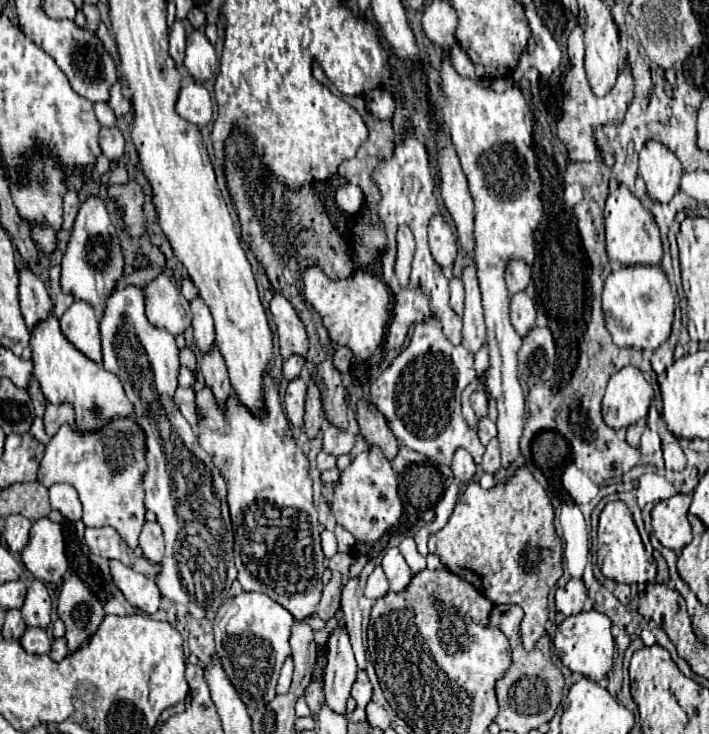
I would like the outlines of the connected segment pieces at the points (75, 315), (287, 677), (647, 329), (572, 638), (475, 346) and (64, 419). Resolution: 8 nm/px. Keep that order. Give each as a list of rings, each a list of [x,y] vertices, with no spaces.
[[[76,299],[60,317],[60,329],[80,353],[98,365],[102,363],[98,317],[88,303]]]
[[[288,657],[282,665],[282,671],[280,671],[280,677],[278,677],[278,685],[276,685],[276,691],[278,693],[288,693],[290,689],[290,681],[292,681],[292,673],[294,673],[294,663],[292,659]]]
[[[622,265],[606,277],[602,307],[606,327],[618,347],[658,349],[671,333],[674,319],[674,295],[662,267],[654,265]]]
[[[596,609],[580,611],[572,617],[566,617],[562,625],[558,625],[558,631],[554,637],[554,647],[562,663],[570,671],[586,675],[592,681],[604,681],[606,673],[612,669],[612,663],[614,663],[614,637],[610,633],[610,627],[612,627],[610,619]]]
[[[468,265],[464,267],[462,281],[466,287],[466,307],[464,307],[464,327],[462,327],[462,345],[476,353],[486,339],[486,327],[484,327],[484,317],[482,317],[482,297],[480,297],[480,287],[478,287],[478,277],[476,277],[476,267]]]
[[[68,403],[48,405],[46,407],[46,415],[44,415],[46,433],[54,435],[64,423],[68,423],[68,425],[74,423],[74,409],[72,409],[72,405],[68,405]]]

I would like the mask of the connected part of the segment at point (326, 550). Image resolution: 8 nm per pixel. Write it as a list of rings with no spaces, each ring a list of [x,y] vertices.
[[[330,529],[322,531],[322,553],[324,553],[326,559],[330,559],[330,557],[334,557],[338,553],[338,549],[336,549],[336,537],[334,537],[334,533]]]

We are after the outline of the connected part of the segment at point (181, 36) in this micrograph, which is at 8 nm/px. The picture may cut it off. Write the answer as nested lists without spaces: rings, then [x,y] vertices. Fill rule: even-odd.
[[[176,19],[174,25],[170,27],[170,55],[176,59],[178,67],[182,67],[184,47],[186,47],[186,29],[184,29],[184,23]]]

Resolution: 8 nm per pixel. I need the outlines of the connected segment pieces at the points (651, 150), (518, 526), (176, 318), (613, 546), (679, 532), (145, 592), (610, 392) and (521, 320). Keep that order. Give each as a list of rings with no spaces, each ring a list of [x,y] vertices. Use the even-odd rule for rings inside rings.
[[[646,141],[640,151],[640,175],[654,201],[668,203],[680,187],[682,165],[678,157],[660,141]]]
[[[526,467],[492,489],[482,489],[480,483],[470,481],[458,497],[448,523],[430,537],[428,549],[492,603],[520,605],[524,609],[520,639],[526,651],[534,649],[536,641],[546,633],[548,593],[562,577],[562,539],[554,529],[552,503]]]
[[[172,283],[146,287],[146,317],[154,327],[166,329],[172,335],[184,333],[192,323],[190,303]]]
[[[610,501],[600,513],[600,525],[598,525],[598,567],[604,573],[604,577],[614,579],[618,583],[646,583],[656,577],[656,563],[648,559],[646,549],[640,533],[636,529],[636,523],[632,519],[630,509],[622,501]]]
[[[678,493],[670,499],[660,501],[652,509],[654,535],[664,547],[672,551],[680,551],[692,541],[692,529],[686,517],[688,507],[690,507],[690,495]]]
[[[110,561],[110,573],[114,585],[124,593],[126,601],[144,613],[156,613],[160,605],[160,591],[154,581],[146,579],[142,573],[126,567],[120,561]]]
[[[634,365],[622,367],[608,381],[602,401],[602,417],[612,429],[630,427],[646,417],[652,397],[652,385],[644,379],[642,371]]]
[[[516,293],[510,297],[510,317],[520,337],[524,337],[528,329],[536,325],[536,309],[526,293]]]

